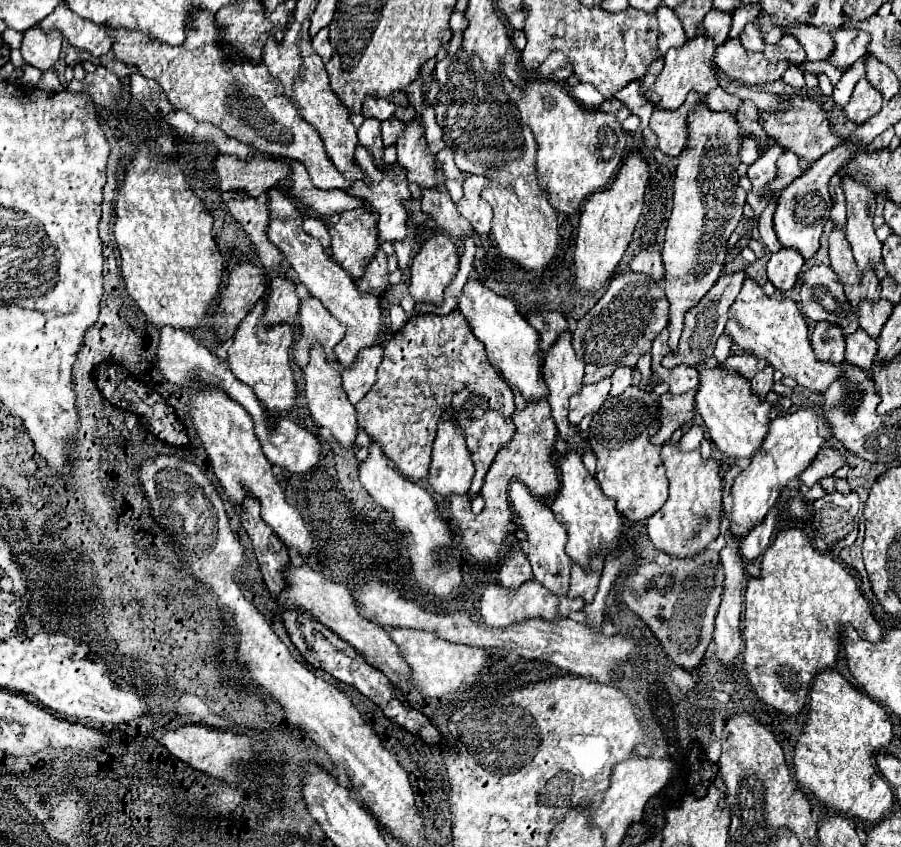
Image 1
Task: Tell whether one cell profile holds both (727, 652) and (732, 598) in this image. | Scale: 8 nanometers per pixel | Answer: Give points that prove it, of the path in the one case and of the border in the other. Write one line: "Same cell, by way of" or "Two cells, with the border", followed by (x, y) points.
Same cell, by way of (721, 621)

